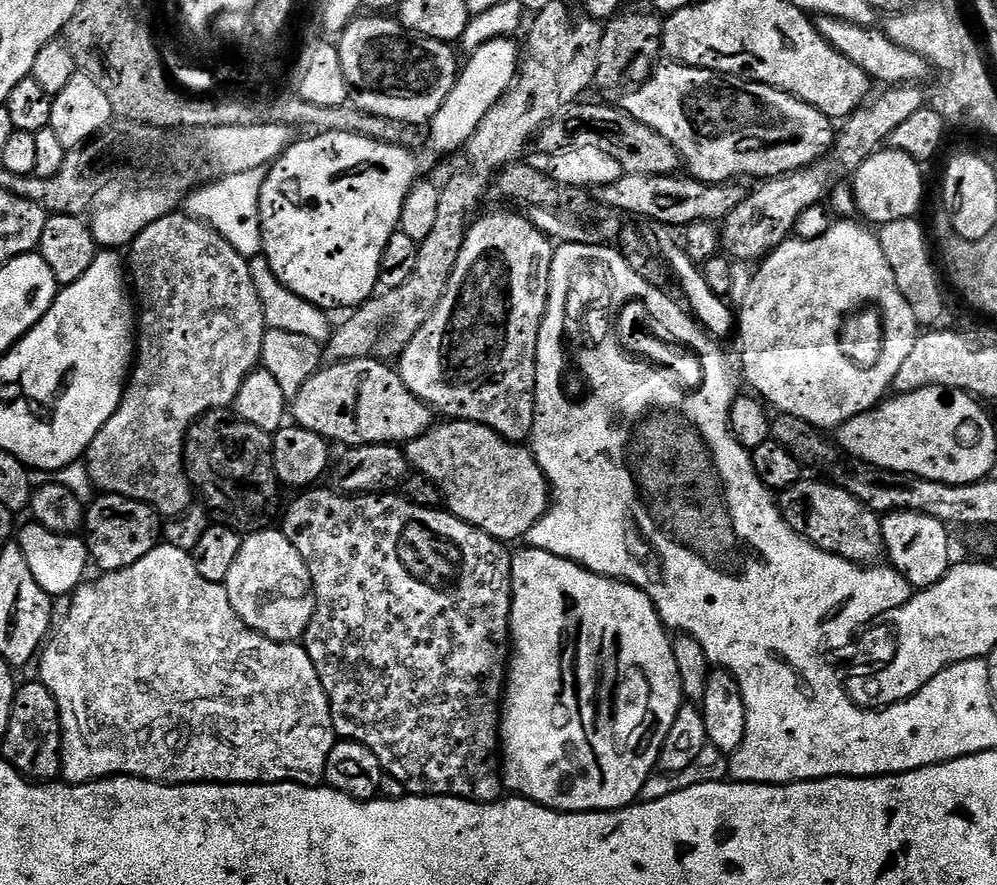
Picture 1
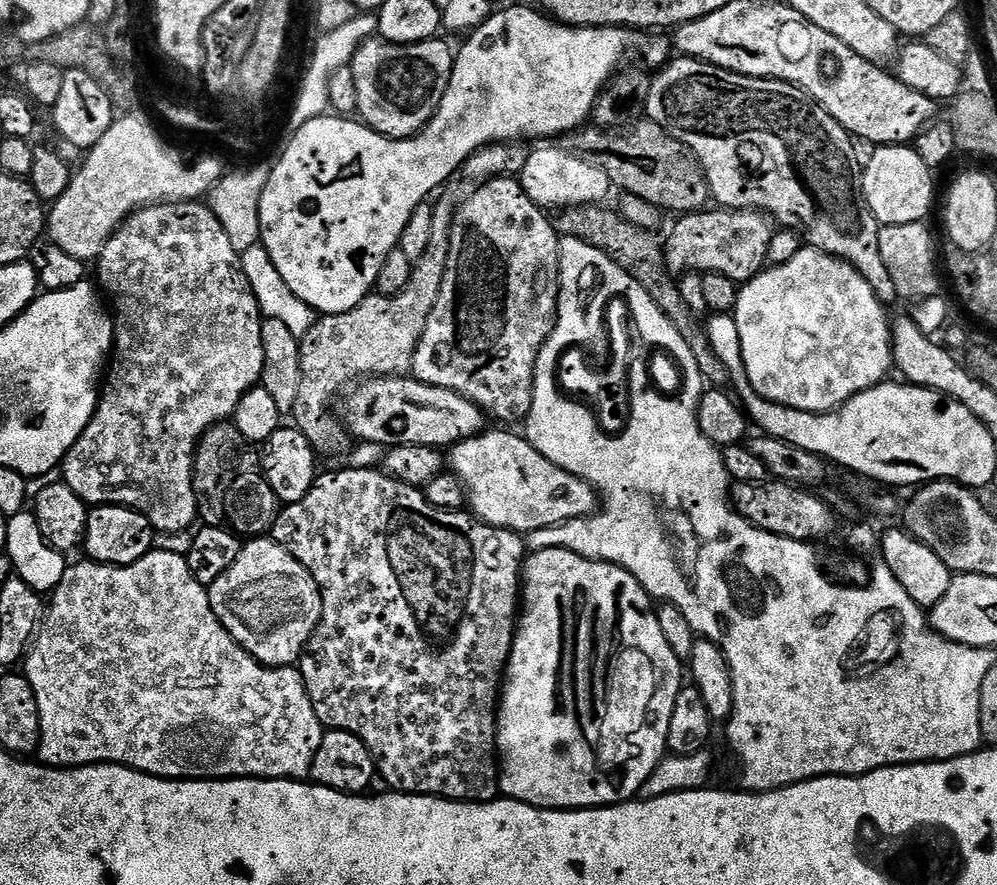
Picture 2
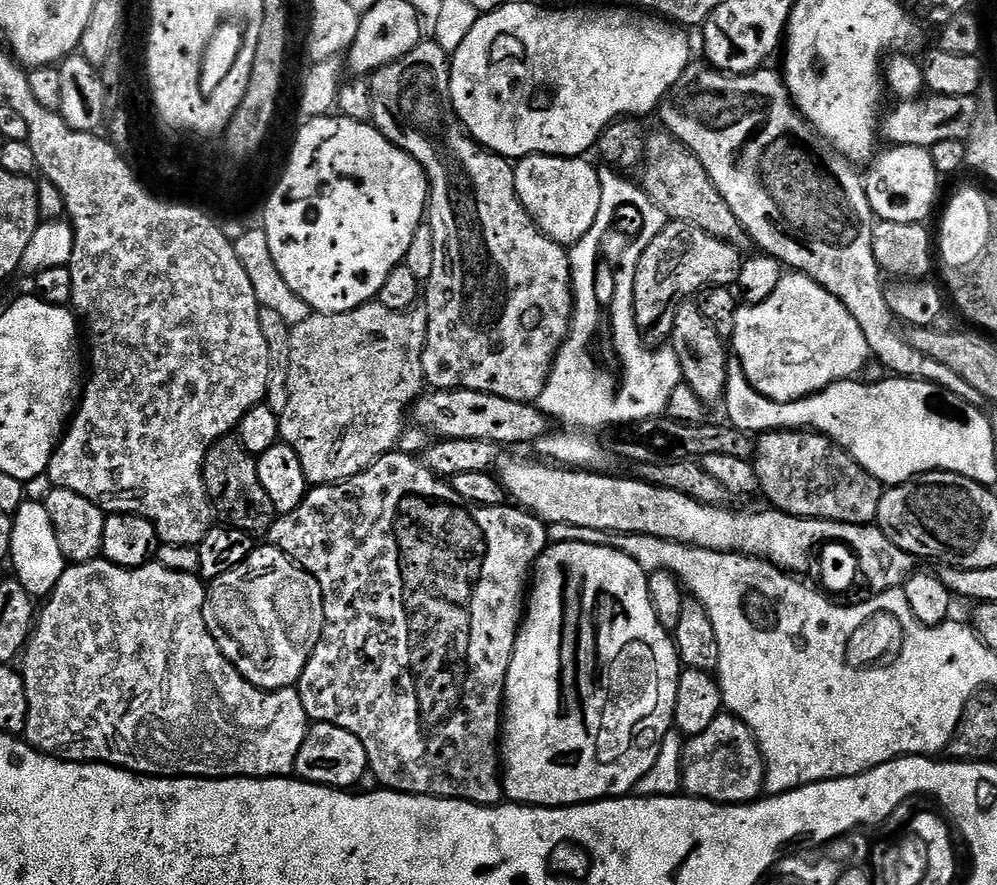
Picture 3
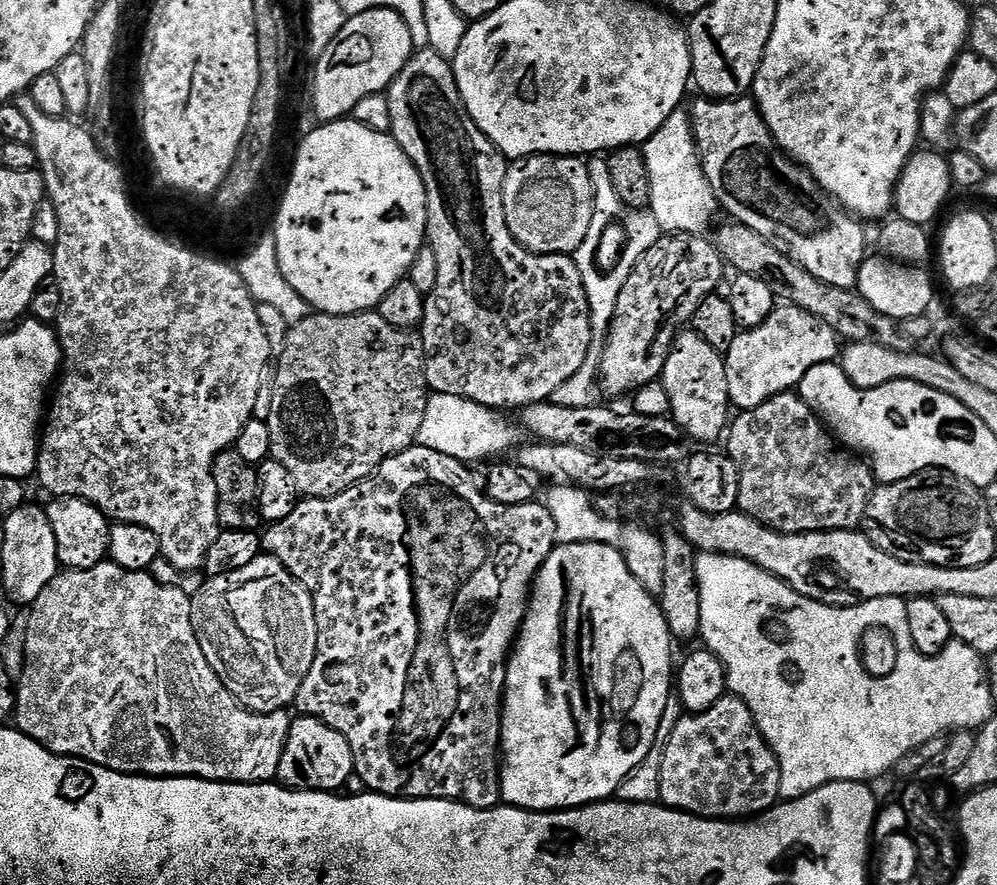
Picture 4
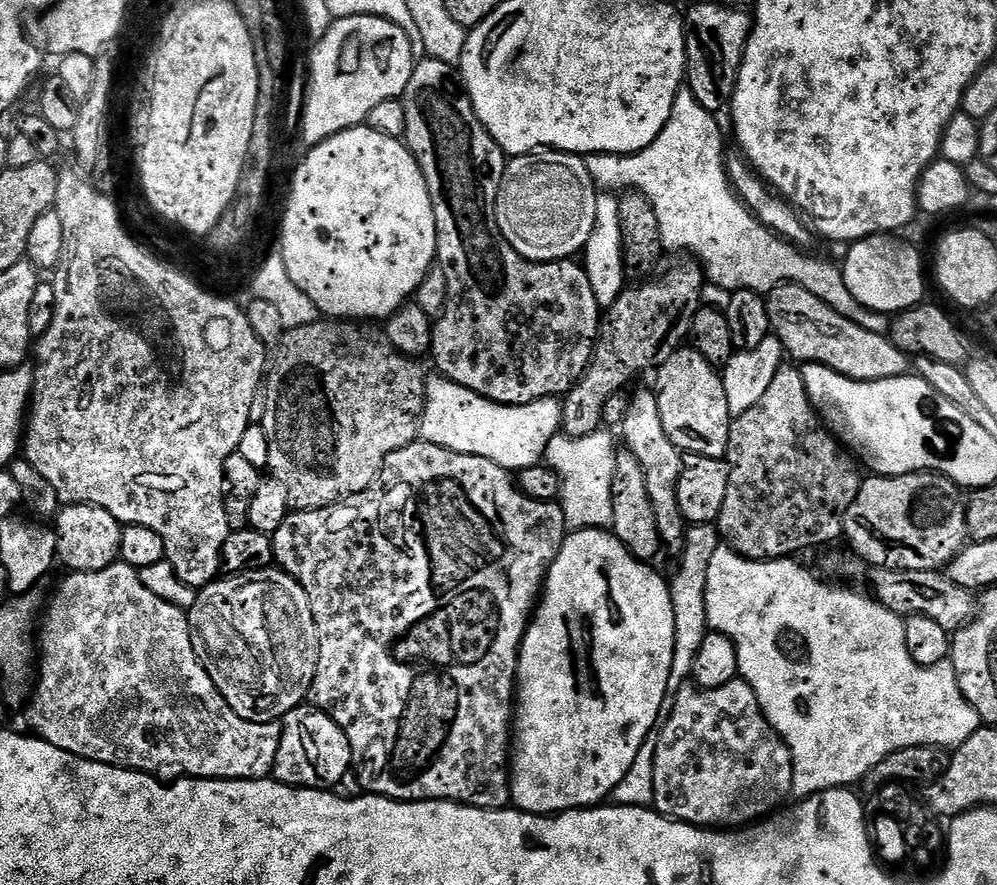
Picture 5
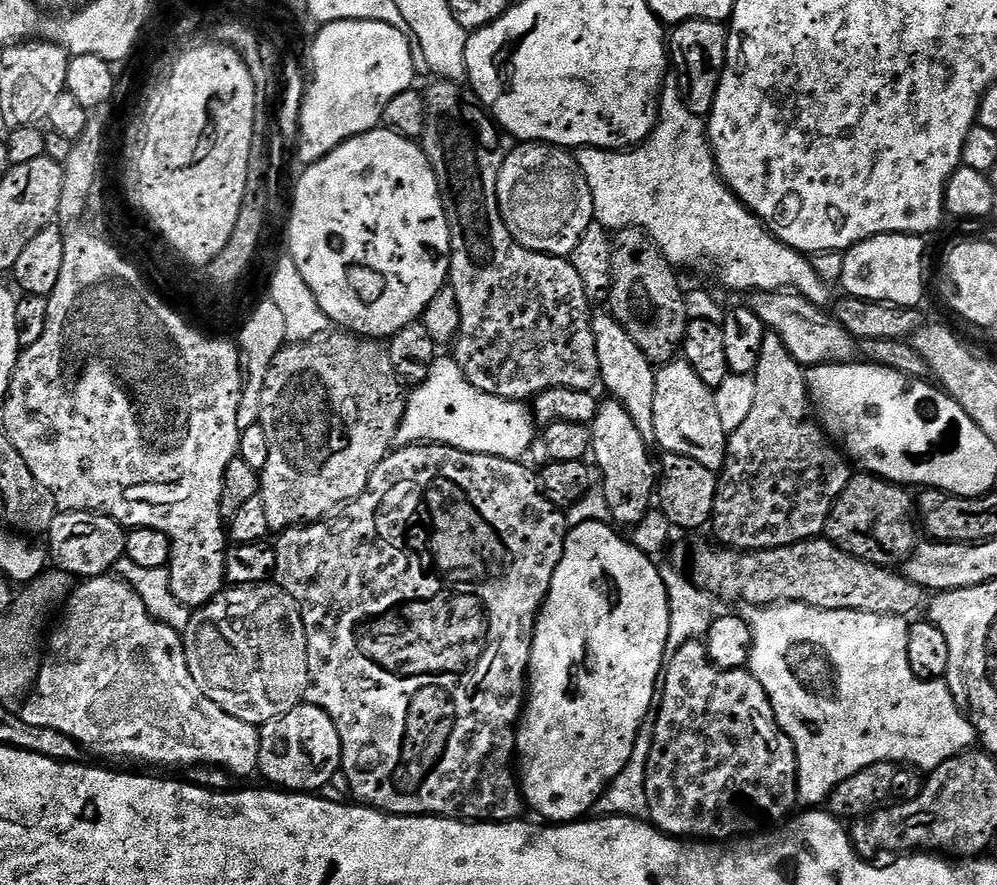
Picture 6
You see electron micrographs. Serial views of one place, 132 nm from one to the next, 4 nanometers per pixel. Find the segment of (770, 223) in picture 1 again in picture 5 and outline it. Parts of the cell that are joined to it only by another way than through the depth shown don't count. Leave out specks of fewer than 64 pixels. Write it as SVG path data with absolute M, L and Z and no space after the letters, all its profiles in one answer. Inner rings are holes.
M696 262L691 263L684 264L681 268L666 273L665 276L657 275L647 282L637 283L640 284L637 288L625 287L618 299L613 302L612 307L603 313L600 335L596 338L596 349L592 352L592 361L588 363L584 377L568 391L562 400L561 429L563 435L582 438L591 432L601 431L604 424L604 407L612 394L625 391L629 387L627 384L639 372L652 367L652 369L659 370L666 362L666 358L670 358L670 354L674 354L689 339L694 314L702 307L700 291L706 288L706 276L701 265Z

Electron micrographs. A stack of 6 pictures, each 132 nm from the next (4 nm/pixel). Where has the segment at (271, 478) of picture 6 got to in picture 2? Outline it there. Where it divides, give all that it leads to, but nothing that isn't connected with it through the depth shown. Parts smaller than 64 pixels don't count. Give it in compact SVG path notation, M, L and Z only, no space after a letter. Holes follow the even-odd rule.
M497 142L478 149L460 167L458 179L449 180L443 191L435 197L432 204L434 226L430 230L430 246L426 246L426 254L422 254L422 258L413 263L410 282L404 292L397 296L370 294L361 304L354 306L354 310L346 310L333 316L321 315L316 325L300 340L300 385L291 415L296 416L295 427L300 429L313 451L321 457L343 456L350 448L348 429L337 417L335 420L331 412L332 399L340 391L343 393L349 385L361 378L383 378L411 373L416 347L426 330L426 322L434 310L434 302L438 302L442 278L446 276L452 219L467 193L499 176L515 177L524 169L529 149L522 145L520 142Z

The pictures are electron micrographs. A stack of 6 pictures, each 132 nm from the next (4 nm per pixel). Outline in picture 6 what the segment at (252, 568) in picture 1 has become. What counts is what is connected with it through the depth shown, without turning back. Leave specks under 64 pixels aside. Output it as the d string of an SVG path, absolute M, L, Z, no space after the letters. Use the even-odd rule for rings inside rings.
M265 582L263 584L242 584L225 587L224 591L209 604L204 604L193 611L190 622L182 629L182 635L184 637L186 666L190 670L190 674L194 674L194 682L198 682L198 690L202 690L202 694L206 694L206 698L213 700L219 708L226 710L226 714L230 714L247 724L259 726L271 720L277 720L279 716L285 716L287 712L294 710L305 699L308 690L308 639L304 629L304 619L300 613L300 604L279 584Z

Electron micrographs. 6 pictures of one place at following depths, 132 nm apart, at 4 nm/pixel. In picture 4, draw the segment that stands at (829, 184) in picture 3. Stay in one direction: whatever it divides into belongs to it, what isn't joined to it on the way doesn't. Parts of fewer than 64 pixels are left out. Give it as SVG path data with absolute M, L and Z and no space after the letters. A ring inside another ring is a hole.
M700 98L697 101L697 104L691 105L690 108L692 132L696 135L696 149L700 151L700 161L716 195L717 205L723 211L725 208L735 223L750 226L754 234L762 234L766 242L786 254L786 258L798 262L802 270L810 270L814 278L830 286L855 289L860 268L869 251L868 240L864 237L865 225L851 212L846 211L833 196L828 195L803 166L777 146L766 122L760 117L755 100Z

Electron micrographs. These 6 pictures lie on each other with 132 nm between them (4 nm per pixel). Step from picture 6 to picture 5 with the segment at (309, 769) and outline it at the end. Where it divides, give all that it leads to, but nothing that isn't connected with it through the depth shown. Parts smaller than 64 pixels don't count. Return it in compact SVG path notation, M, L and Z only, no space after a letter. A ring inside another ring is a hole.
M301 706L285 714L280 730L278 754L272 767L275 779L281 784L332 790L347 772L349 775L351 768L350 742L343 730L326 713L312 706Z

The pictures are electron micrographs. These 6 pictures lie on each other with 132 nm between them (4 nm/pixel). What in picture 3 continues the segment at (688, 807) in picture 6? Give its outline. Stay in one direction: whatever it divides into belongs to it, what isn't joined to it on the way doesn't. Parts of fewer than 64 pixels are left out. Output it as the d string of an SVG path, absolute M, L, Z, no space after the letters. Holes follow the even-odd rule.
M722 714L702 730L702 734L687 737L682 758L682 788L689 796L702 800L712 800L715 804L751 804L753 800L761 799L765 791L764 773L766 765L760 746L756 743L754 734L737 716Z

